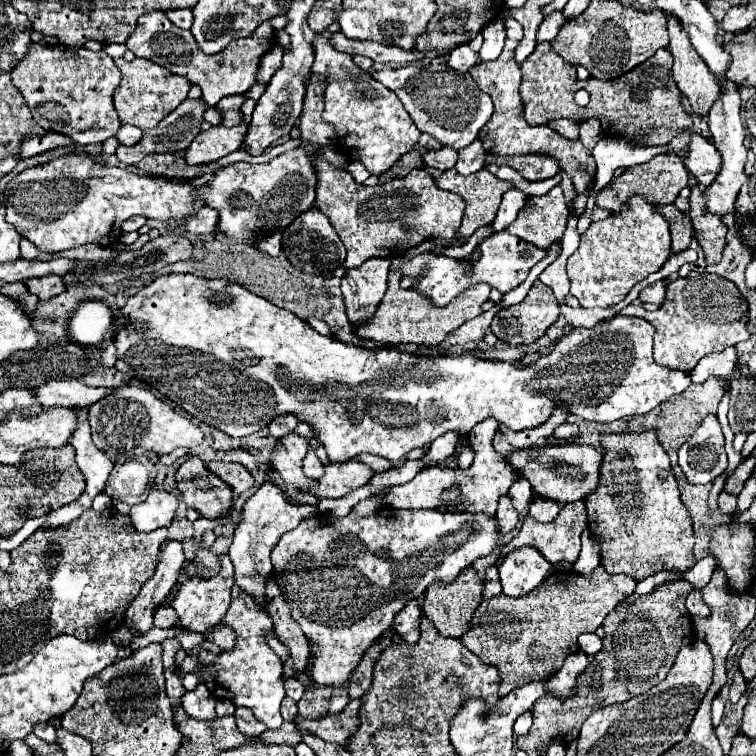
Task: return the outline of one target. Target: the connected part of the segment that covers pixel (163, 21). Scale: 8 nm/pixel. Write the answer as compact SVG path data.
M156 10L138 18L136 30L126 40L126 48L134 56L152 60L164 66L168 72L184 76L188 82L200 86L204 92L206 106L216 106L224 96L244 94L254 86L258 72L258 58L262 58L262 54L266 54L266 50L270 50L270 46L274 46L276 42L276 34L272 34L272 30L274 28L270 26L270 22L262 22L250 36L232 42L220 54L208 56L198 48L190 30L180 30L166 18L164 12Z

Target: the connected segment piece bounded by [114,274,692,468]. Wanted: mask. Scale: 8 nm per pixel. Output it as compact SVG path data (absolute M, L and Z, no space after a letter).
M170 274L170 276L158 276L156 280L152 280L152 284L144 286L140 292L136 292L134 296L130 296L126 300L126 306L122 308L122 314L126 318L124 328L120 328L114 336L116 348L118 348L118 360L116 360L116 368L124 374L130 374L142 382L146 382L148 386L152 386L154 390L158 390L160 394L164 394L166 398L170 398L172 402L176 402L182 410L186 410L190 416L194 416L200 422L212 424L214 428L222 430L224 434L232 436L232 438L242 438L242 436L250 436L254 432L258 432L260 428L264 428L268 422L272 422L276 416L282 414L294 414L300 422L306 422L312 426L314 436L322 442L322 446L328 452L328 458L332 462L346 462L362 452L368 454L376 454L382 456L386 460L392 462L392 468L402 466L408 460L408 452L416 446L424 446L430 444L432 440L436 440L438 436L446 434L448 430L458 432L458 434L468 434L478 422L486 420L486 418L494 418L498 420L500 426L506 426L514 432L520 430L530 430L536 426L542 426L550 416L552 410L556 406L570 406L576 404L576 416L582 416L584 420L592 420L592 422L612 422L612 420L620 420L626 416L636 416L636 414L648 414L652 408L656 408L658 404L666 402L670 396L682 394L690 384L690 376L686 372L680 370L666 370L662 366L658 366L652 358L652 336L654 336L654 326L642 318L630 318L630 316L614 316L610 320L598 322L592 328L572 328L568 334L564 334L560 338L560 342L544 356L538 358L538 362L534 364L522 364L522 362L498 362L498 360L482 360L476 358L472 354L460 354L460 356L436 356L436 358L428 358L428 356L418 356L418 354L408 354L408 352L400 352L396 348L380 348L380 350L368 350L368 348L360 348L354 344L344 344L340 340L328 338L318 334L308 322L300 320L298 316L290 314L288 310L282 310L278 306L274 306L272 302L266 302L264 298L258 298L256 294L250 294L246 288L238 286L238 284L230 284L228 280L206 280L206 278L198 278L198 276L190 276L190 274Z

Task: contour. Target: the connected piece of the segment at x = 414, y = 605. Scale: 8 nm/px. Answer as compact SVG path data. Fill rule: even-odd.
M410 600L398 614L394 620L394 630L402 636L402 640L406 644L414 644L420 638L420 606L416 600Z

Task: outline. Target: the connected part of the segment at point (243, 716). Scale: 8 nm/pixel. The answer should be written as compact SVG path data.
M236 708L234 718L238 724L238 730L244 736L260 736L262 732L266 732L266 726L262 722L256 722L252 710L248 710L248 708Z

